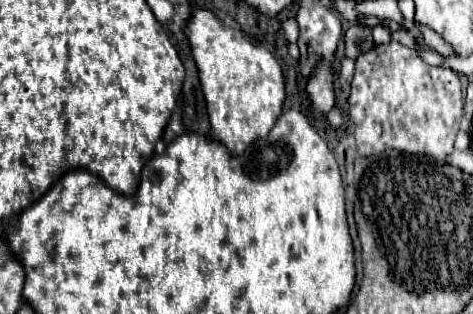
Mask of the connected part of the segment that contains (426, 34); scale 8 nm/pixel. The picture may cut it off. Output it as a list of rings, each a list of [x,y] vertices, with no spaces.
[[[416,23],[416,27],[418,27],[418,31],[422,33],[422,37],[424,37],[424,43],[430,47],[430,49],[434,49],[436,53],[440,53],[440,55],[454,55],[454,51],[452,51],[452,47],[448,45],[448,43],[444,43],[444,39],[438,35],[438,33],[434,33],[430,27],[426,27],[426,25],[420,25],[420,23]]]

